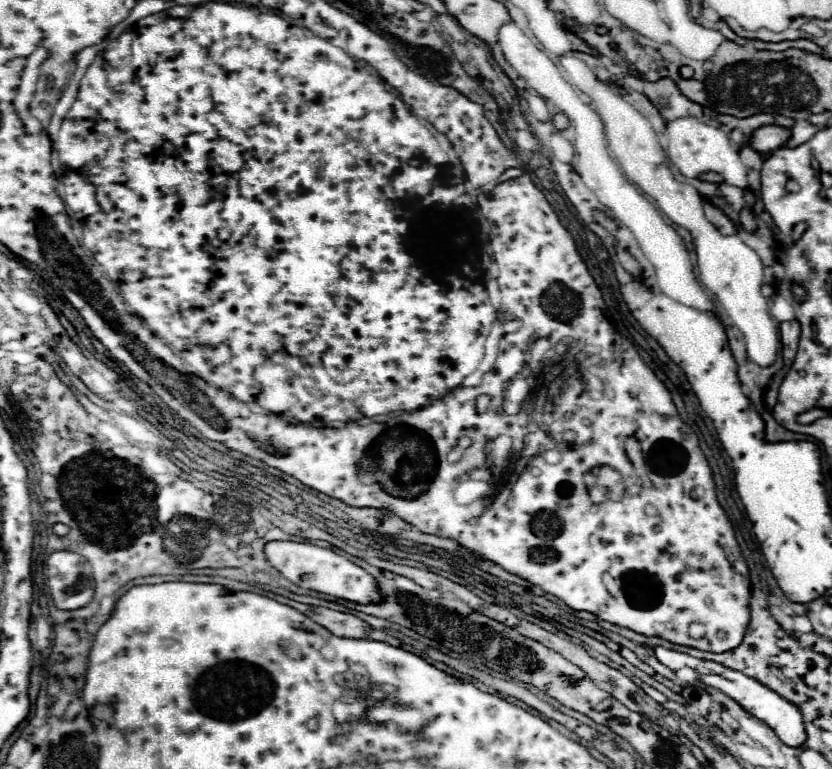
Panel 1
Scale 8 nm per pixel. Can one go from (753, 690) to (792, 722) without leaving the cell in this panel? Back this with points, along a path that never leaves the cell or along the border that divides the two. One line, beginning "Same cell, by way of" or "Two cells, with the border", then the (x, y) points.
Same cell, by way of (772, 709)

